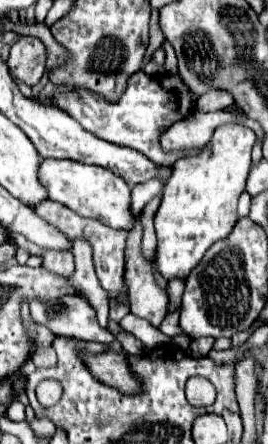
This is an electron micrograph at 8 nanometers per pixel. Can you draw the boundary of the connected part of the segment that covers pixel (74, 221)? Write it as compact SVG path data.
M44 199L36 205L32 205L32 211L46 219L50 225L54 225L56 229L60 229L66 239L70 243L74 243L76 239L84 239L92 245L92 255L94 255L94 267L96 267L96 275L100 279L100 285L110 293L110 297L114 299L126 299L126 295L122 295L122 277L124 277L124 249L126 249L126 239L128 239L128 231L126 229L112 229L108 225L104 225L102 221L96 221L96 219L82 219L78 217L72 209L56 203L56 201L50 201L50 199Z

